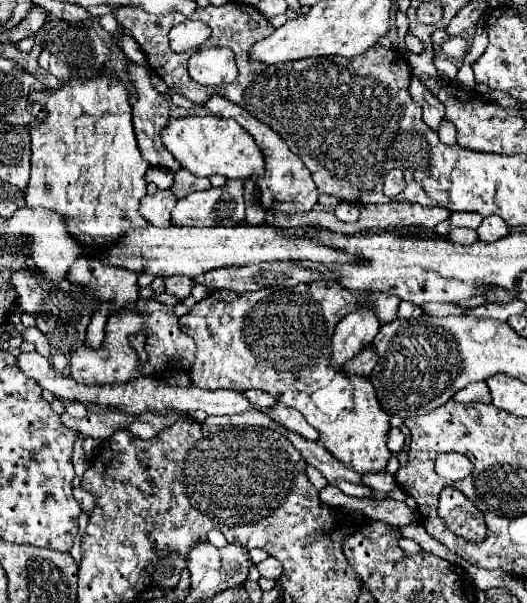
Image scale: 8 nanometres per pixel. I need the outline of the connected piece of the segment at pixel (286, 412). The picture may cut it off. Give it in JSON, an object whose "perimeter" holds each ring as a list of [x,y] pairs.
{"perimeter":[[[277,403],[275,407],[271,407],[271,411],[263,411],[263,413],[267,413],[269,419],[273,419],[275,423],[279,423],[289,431],[295,431],[307,441],[319,441],[319,433],[303,419],[303,415],[299,415],[299,411],[291,407],[283,407],[283,403]]]}

